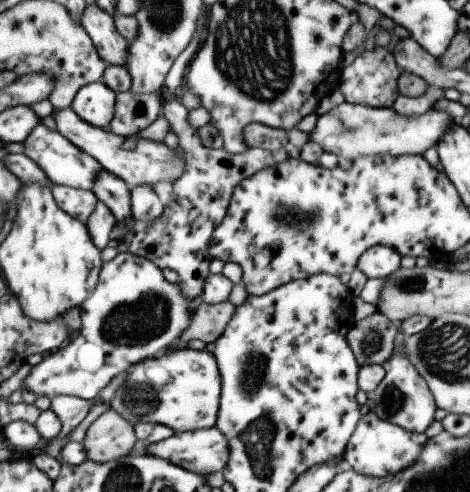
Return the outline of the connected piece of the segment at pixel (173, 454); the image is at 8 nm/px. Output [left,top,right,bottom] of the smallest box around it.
[147,427,231,476]

